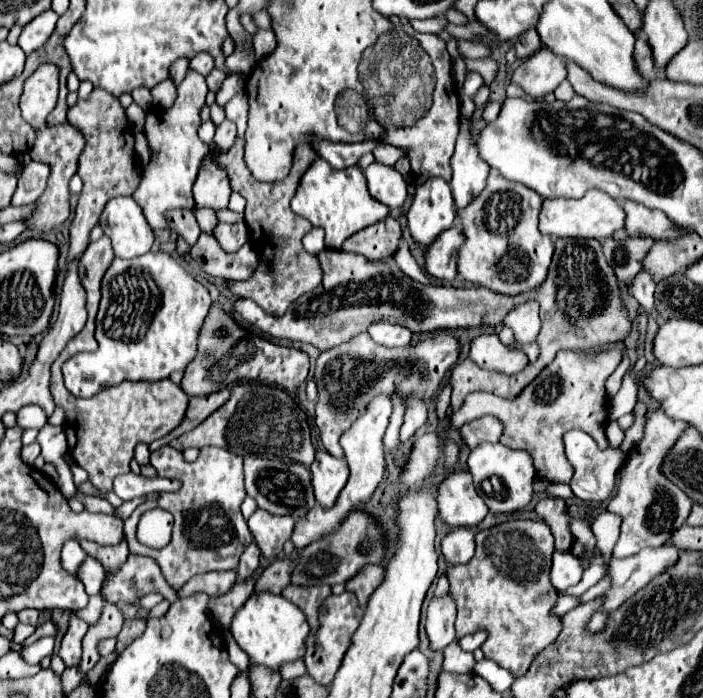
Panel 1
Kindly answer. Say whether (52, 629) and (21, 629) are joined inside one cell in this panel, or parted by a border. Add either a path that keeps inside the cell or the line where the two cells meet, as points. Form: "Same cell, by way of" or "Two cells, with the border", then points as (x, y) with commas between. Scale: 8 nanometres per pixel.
Two cells, with the border (21, 645), (23, 642), (26, 641), (28, 637), (30, 637), (35, 632), (35, 628)

